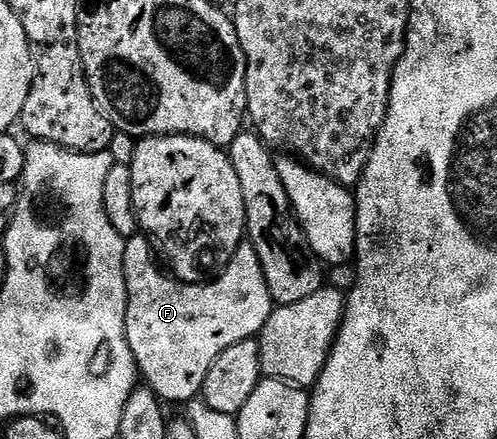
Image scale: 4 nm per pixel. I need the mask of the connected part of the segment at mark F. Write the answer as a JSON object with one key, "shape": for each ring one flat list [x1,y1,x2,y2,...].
{"shape":[[147,237,129,238,124,243,124,279,128,293,126,340,139,377,148,381,145,382,147,389,165,403,188,404,201,397,210,364,230,344,259,335,266,320,270,320,274,303,270,288,266,288,258,252,254,252,247,240,241,242,219,278,211,282,193,284,164,275,156,267,155,257,153,243]]}

